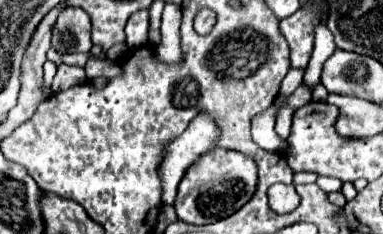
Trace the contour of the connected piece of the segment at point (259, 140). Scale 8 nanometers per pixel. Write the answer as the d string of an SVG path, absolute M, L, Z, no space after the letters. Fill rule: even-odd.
M276 106L268 108L264 114L258 114L252 120L252 138L262 149L268 151L286 151L288 141L283 141L274 130L274 112Z

